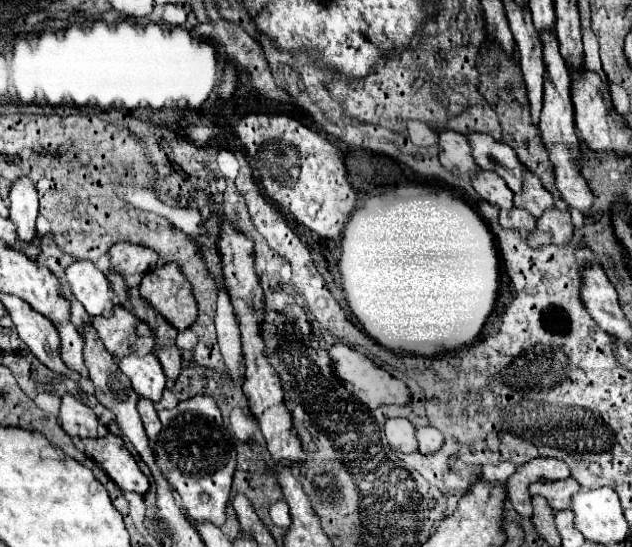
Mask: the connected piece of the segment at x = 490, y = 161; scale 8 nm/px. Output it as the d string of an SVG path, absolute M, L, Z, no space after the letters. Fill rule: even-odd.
M483 132L467 134L467 142L471 146L475 164L481 170L493 170L507 182L513 192L521 190L521 162L511 146Z

